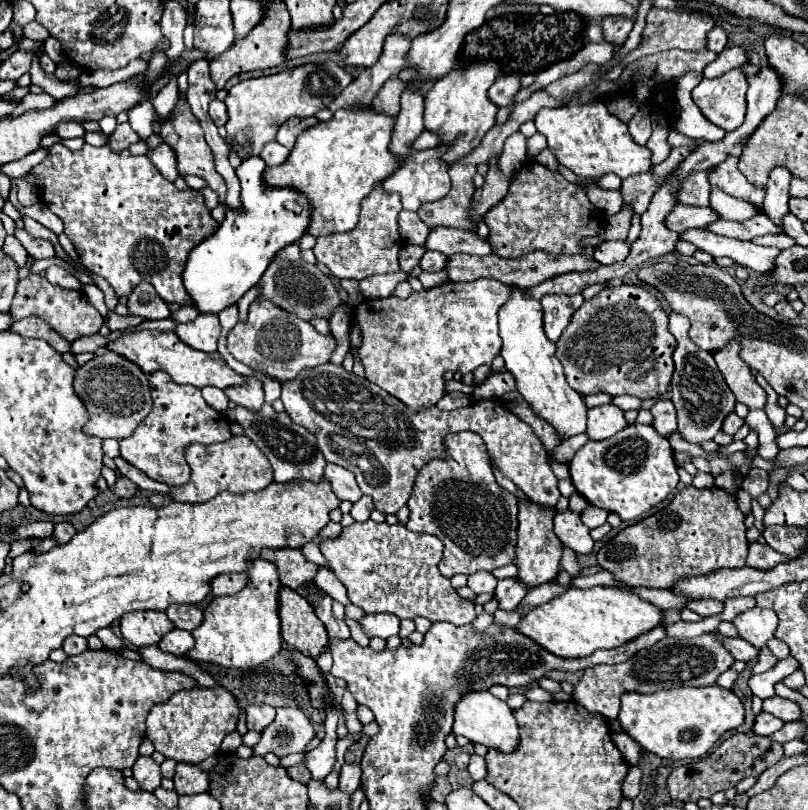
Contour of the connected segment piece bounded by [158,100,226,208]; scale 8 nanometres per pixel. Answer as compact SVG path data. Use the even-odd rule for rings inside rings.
M184 100L178 102L178 118L176 120L170 120L168 118L162 124L158 136L164 140L164 144L168 144L174 150L176 160L178 160L178 172L182 176L194 174L194 176L200 176L202 180L206 180L206 184L220 196L220 206L226 208L226 202L224 202L224 198L226 198L226 182L216 172L216 168L214 168L214 154L212 154L210 146L204 140L204 132L202 132L200 124L198 124L198 118L190 112L190 108L188 108L188 104L184 104Z

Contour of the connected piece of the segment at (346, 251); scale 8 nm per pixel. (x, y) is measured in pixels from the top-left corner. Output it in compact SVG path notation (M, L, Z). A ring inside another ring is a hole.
M382 186L374 188L368 196L362 200L362 212L356 228L352 232L336 232L328 236L318 236L314 254L316 260L336 276L336 278L368 278L374 274L384 272L398 272L398 250L402 248L402 240L398 234L398 212L402 210L400 196L398 194L384 194Z

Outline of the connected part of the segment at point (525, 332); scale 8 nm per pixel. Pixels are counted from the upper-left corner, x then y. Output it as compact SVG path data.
M510 286L510 298L500 308L500 338L502 338L502 358L506 370L514 374L518 392L532 406L534 414L548 420L560 438L570 438L574 434L586 432L586 404L578 392L574 392L562 372L562 364L556 358L556 344L548 340L544 332L544 312L536 298L526 296L526 288Z

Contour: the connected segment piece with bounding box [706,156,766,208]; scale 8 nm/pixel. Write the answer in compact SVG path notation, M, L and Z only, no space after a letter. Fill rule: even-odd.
M726 156L724 162L708 168L706 174L708 174L710 186L718 186L734 198L746 200L746 202L754 204L756 208L764 208L766 186L750 184L750 180L738 170L738 158Z

